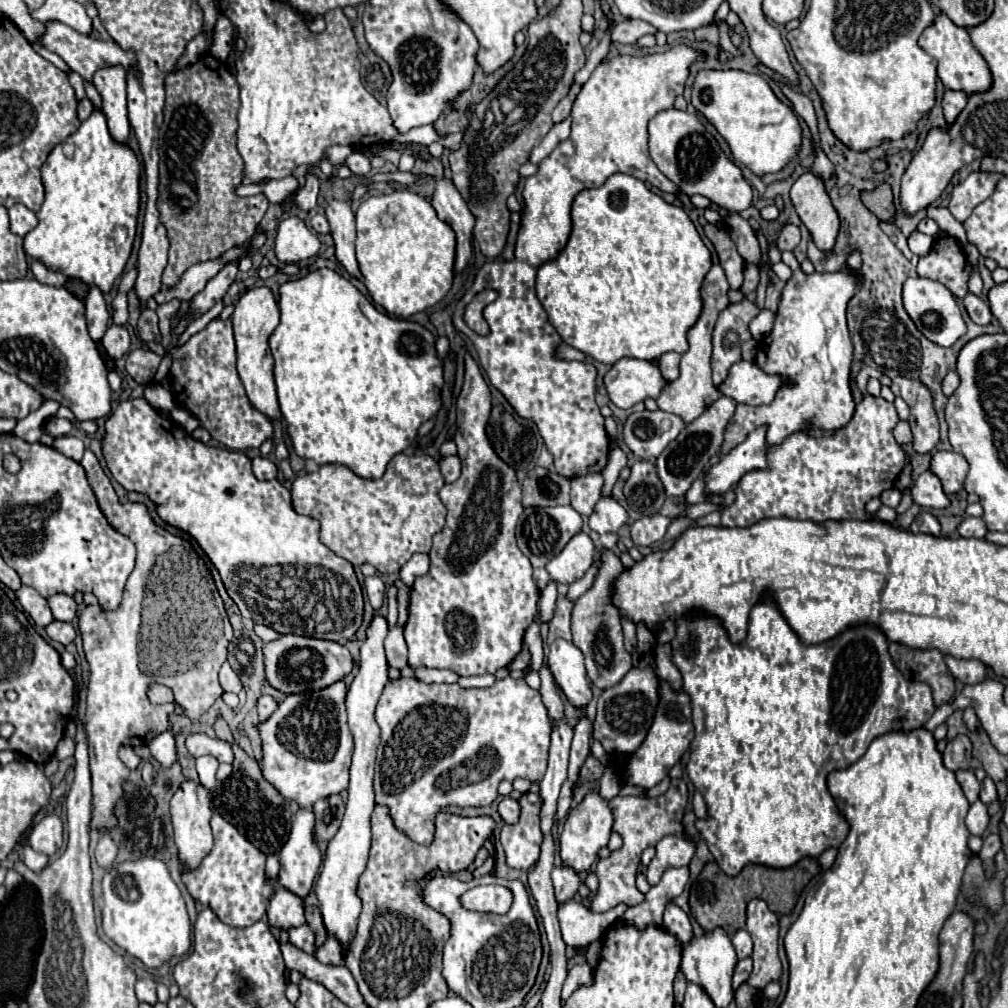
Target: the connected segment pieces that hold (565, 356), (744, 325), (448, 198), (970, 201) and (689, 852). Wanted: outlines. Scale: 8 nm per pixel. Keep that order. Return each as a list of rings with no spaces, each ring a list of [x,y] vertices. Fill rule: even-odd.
[[[560,344],[556,348],[556,358],[560,358],[560,360],[584,360],[586,354],[582,354],[580,350],[576,350],[576,348],[568,346],[568,344]]]
[[[750,300],[730,304],[720,312],[712,334],[712,380],[716,388],[726,380],[730,366],[740,362],[740,346],[752,338],[748,324],[758,312],[758,306]]]
[[[442,176],[436,180],[436,188],[434,188],[434,196],[432,196],[432,206],[438,212],[438,218],[448,222],[452,226],[452,230],[456,232],[456,272],[460,272],[462,268],[466,268],[470,254],[472,254],[472,230],[474,230],[474,218],[464,202],[464,198],[460,196],[460,192],[456,190],[456,186],[452,184],[450,178]]]
[[[972,172],[964,182],[954,186],[952,190],[952,200],[948,210],[958,222],[964,222],[974,206],[984,202],[996,188],[998,174],[986,174],[986,172]]]
[[[678,834],[664,836],[656,844],[656,856],[646,870],[650,886],[660,882],[660,874],[668,866],[688,866],[692,856],[694,856],[694,838],[692,836],[688,836],[688,834],[684,834],[684,836],[678,836]]]

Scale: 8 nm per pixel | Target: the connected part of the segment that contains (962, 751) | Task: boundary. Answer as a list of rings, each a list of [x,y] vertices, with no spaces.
[[[956,736],[946,744],[946,750],[942,754],[944,766],[952,772],[960,768],[968,768],[972,760],[972,742],[968,736]]]

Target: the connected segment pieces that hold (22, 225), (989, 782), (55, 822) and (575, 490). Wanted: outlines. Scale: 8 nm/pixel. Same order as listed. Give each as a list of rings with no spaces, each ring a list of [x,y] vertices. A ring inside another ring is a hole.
[[[14,204],[10,210],[10,228],[14,234],[18,236],[26,236],[30,230],[36,228],[38,224],[38,218],[32,210],[28,210],[24,204]]]
[[[986,776],[984,780],[982,780],[982,788],[980,788],[980,800],[984,802],[984,804],[990,804],[990,802],[994,802],[996,800],[996,786],[994,786],[994,780],[990,778],[990,776]]]
[[[44,814],[40,822],[36,822],[30,828],[26,840],[36,852],[52,856],[62,846],[62,830],[64,830],[62,820],[56,814]]]
[[[588,474],[588,476],[572,478],[572,492],[570,492],[572,506],[580,514],[590,516],[594,510],[594,504],[600,500],[602,486],[604,486],[602,474]]]

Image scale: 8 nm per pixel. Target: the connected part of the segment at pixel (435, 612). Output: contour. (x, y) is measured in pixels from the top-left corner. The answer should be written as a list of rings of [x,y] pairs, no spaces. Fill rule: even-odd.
[[[468,354],[466,356],[466,378],[464,378],[464,388],[458,396],[458,402],[456,402],[456,412],[458,412],[458,430],[456,430],[456,436],[454,436],[454,442],[458,446],[458,456],[462,460],[462,476],[452,482],[452,484],[444,484],[442,490],[440,490],[440,500],[444,502],[444,506],[448,508],[448,518],[446,518],[446,526],[442,532],[438,532],[434,536],[434,544],[432,544],[432,550],[430,550],[430,570],[416,578],[414,584],[412,584],[412,592],[410,592],[410,606],[408,606],[408,622],[404,626],[404,638],[406,638],[406,644],[408,644],[408,664],[412,668],[416,666],[426,666],[426,668],[448,668],[448,670],[454,670],[456,674],[460,676],[478,676],[478,674],[494,674],[498,668],[502,666],[508,666],[516,654],[522,650],[522,638],[524,638],[524,632],[526,628],[534,622],[536,618],[536,608],[538,608],[538,588],[532,580],[532,564],[530,560],[520,552],[518,544],[516,544],[516,536],[514,536],[514,528],[516,528],[516,520],[518,516],[522,514],[522,490],[518,486],[518,478],[516,478],[516,470],[512,466],[508,466],[504,460],[498,458],[498,454],[494,452],[492,444],[488,442],[488,436],[486,436],[486,422],[488,422],[488,416],[490,416],[490,390],[488,390],[488,384],[484,382],[482,374],[480,374],[480,368],[478,364],[472,360],[472,356]]]

